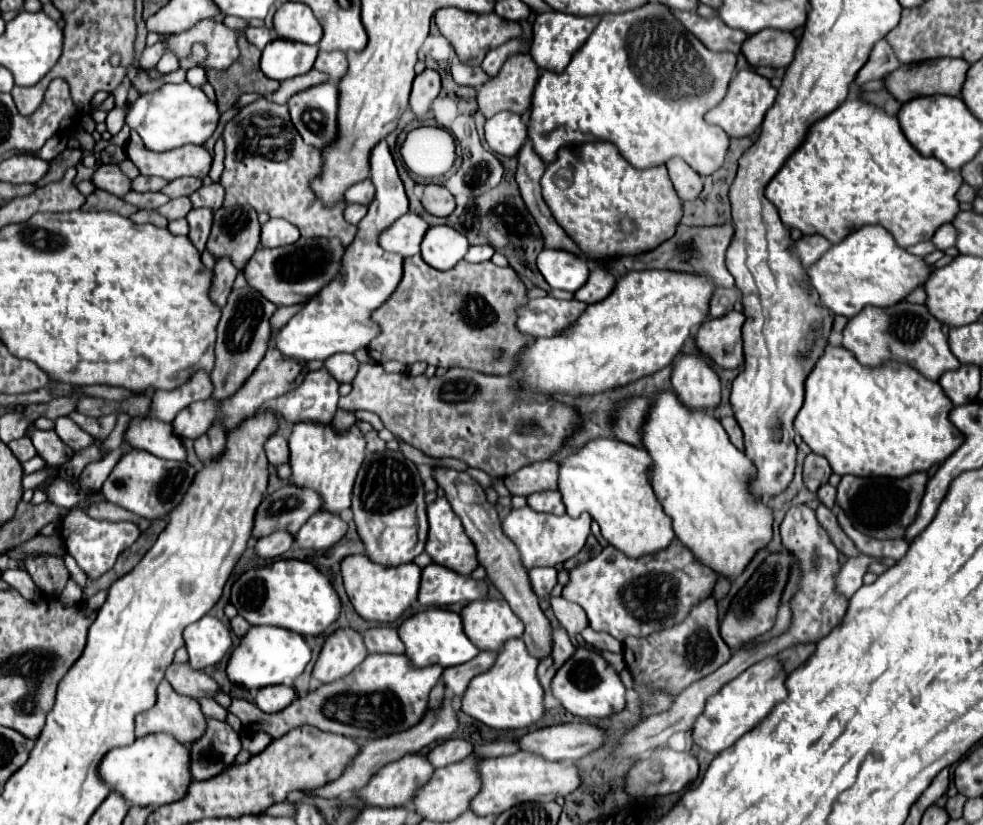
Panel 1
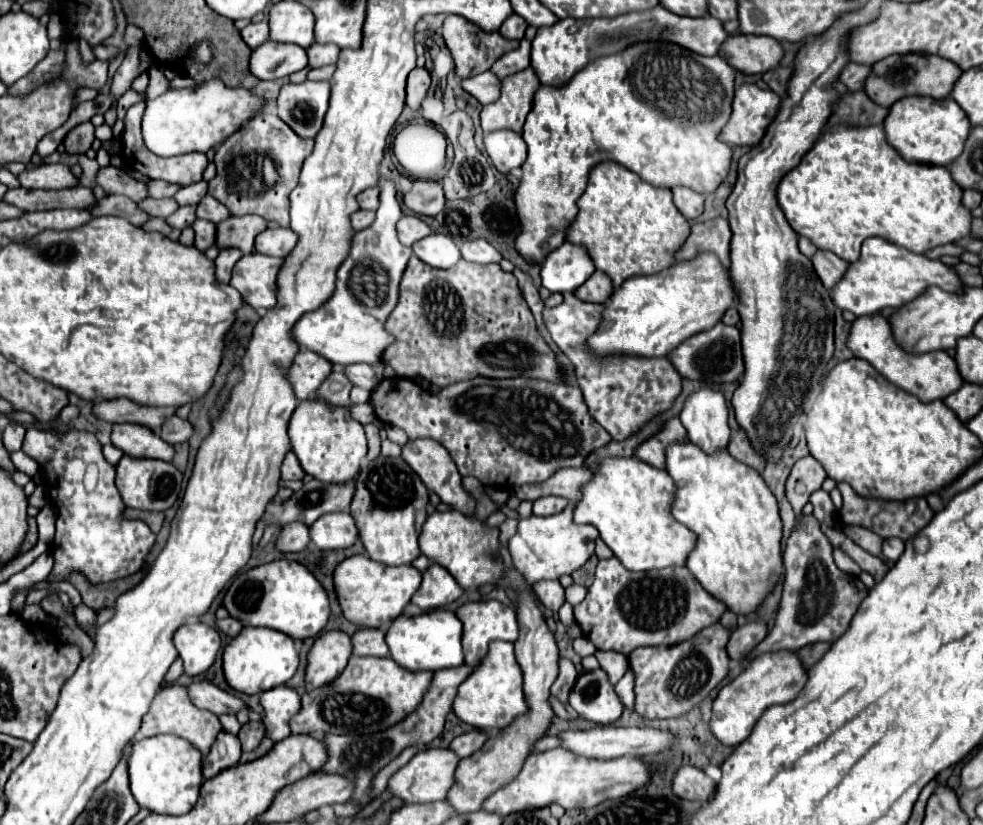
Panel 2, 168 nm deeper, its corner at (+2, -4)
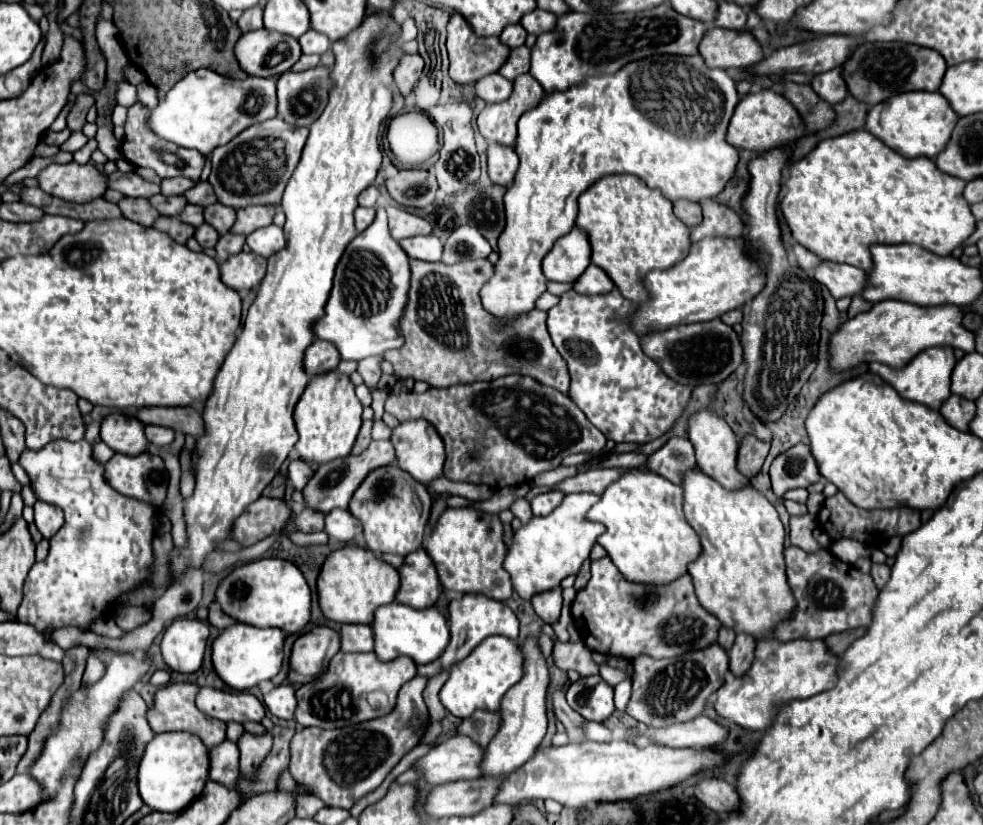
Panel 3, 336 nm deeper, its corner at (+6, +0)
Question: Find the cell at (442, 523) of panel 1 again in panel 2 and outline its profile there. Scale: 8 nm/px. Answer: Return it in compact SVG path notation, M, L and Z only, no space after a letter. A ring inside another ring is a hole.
M446 510L428 516L418 542L426 558L444 566L456 578L456 582L464 590L468 590L468 588L478 588L480 584L492 584L500 580L502 568L492 560L494 550L498 550L498 534L500 534L498 528L490 528L486 522L480 520L474 522L472 518L456 510Z

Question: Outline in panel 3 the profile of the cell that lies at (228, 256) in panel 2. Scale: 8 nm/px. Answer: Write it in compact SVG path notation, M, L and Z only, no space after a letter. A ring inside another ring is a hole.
M232 232L220 236L220 240L218 240L218 244L216 244L218 262L224 262L228 256L242 252L244 240L246 240L246 236L242 236L242 234L232 234Z

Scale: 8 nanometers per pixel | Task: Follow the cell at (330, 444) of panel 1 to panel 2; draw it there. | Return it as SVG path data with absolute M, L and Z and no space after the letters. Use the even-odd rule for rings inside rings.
M304 400L298 404L290 418L288 428L292 452L298 456L304 472L326 484L352 482L360 470L360 462L366 456L366 436L360 422L352 420L348 408L324 406L324 402Z

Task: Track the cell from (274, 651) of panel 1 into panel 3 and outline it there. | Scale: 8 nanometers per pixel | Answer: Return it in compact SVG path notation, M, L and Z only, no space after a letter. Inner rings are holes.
M232 624L212 642L212 664L216 674L234 690L250 690L262 680L280 672L284 660L284 632L276 628L256 628L250 624Z

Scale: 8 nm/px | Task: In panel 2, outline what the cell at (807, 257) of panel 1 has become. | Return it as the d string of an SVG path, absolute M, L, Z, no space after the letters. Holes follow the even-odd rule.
M818 250L812 256L812 264L814 264L814 270L816 270L818 278L824 282L826 288L834 286L842 278L844 270L848 268L848 262L842 260L842 258L838 258L830 250Z

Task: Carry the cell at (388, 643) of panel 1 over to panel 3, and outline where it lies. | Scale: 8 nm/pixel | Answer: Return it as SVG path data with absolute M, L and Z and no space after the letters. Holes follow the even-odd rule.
M342 624L340 650L344 653L372 652L374 636L368 624Z

